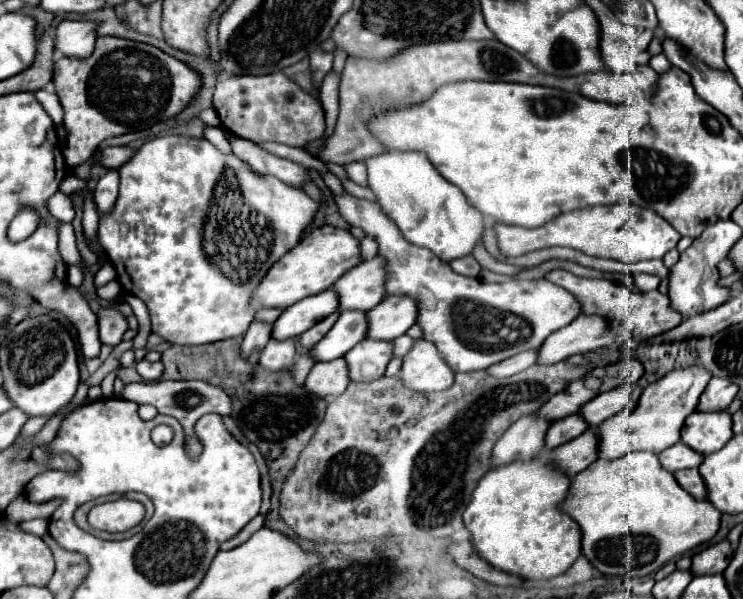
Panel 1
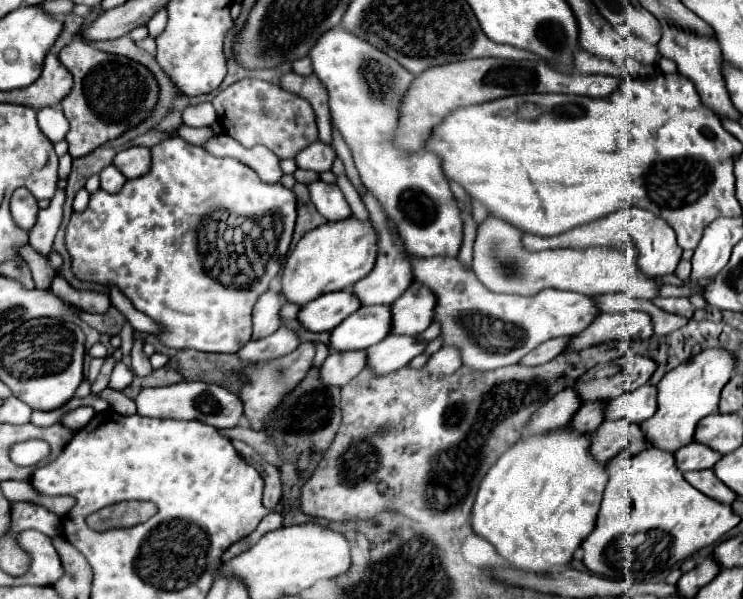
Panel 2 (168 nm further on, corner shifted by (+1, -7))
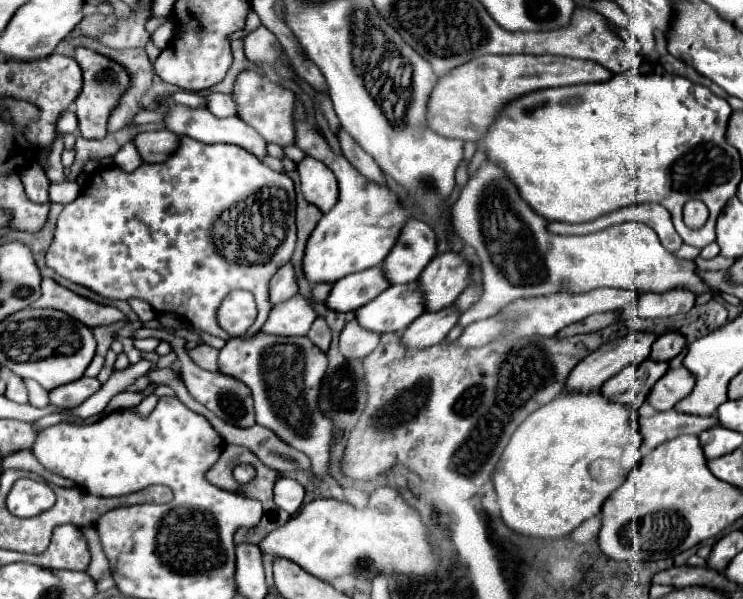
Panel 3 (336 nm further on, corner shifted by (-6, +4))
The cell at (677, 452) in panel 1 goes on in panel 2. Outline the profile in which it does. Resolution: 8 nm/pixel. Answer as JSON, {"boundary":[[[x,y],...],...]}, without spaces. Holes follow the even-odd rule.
{"boundary":[[[689,443],[685,447],[681,447],[679,451],[675,451],[675,459],[677,459],[677,467],[685,473],[685,471],[701,471],[701,469],[713,469],[713,465],[721,459],[723,455],[703,443]]]}

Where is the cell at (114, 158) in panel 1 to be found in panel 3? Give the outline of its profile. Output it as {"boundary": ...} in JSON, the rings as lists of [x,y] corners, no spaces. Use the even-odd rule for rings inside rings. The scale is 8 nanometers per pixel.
{"boundary":[[[170,130],[142,132],[134,138],[136,150],[142,156],[142,162],[148,162],[148,164],[168,160],[172,156],[172,152],[176,150],[176,142],[178,142],[178,136]]]}

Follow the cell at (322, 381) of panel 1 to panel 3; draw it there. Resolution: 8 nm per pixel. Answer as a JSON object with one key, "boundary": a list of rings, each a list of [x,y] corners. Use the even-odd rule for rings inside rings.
{"boundary":[[[350,320],[340,334],[340,354],[362,360],[378,346],[378,342],[380,342],[380,336],[376,332],[368,332],[360,328],[356,320]]]}

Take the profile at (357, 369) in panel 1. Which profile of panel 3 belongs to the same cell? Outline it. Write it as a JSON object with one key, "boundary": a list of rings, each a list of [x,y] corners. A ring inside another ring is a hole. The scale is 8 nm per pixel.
{"boundary":[[[452,306],[440,312],[424,312],[420,314],[400,336],[402,346],[410,350],[420,350],[434,346],[446,338],[446,334],[456,326],[460,312]]]}

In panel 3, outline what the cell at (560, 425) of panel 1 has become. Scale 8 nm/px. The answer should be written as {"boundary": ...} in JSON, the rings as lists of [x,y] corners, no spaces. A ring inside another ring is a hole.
{"boundary":[[[644,360],[640,366],[626,366],[616,376],[604,382],[600,394],[616,404],[626,404],[632,410],[640,410],[646,400],[646,394],[654,386],[654,382],[664,376],[668,370],[666,362]]]}

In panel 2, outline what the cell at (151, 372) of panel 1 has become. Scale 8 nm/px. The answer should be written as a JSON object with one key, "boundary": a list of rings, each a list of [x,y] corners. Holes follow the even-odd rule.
{"boundary":[[[135,339],[133,341],[131,357],[133,357],[133,371],[135,371],[135,375],[145,377],[145,375],[149,375],[153,371],[151,363],[149,363],[149,357],[143,353],[143,339]]]}

